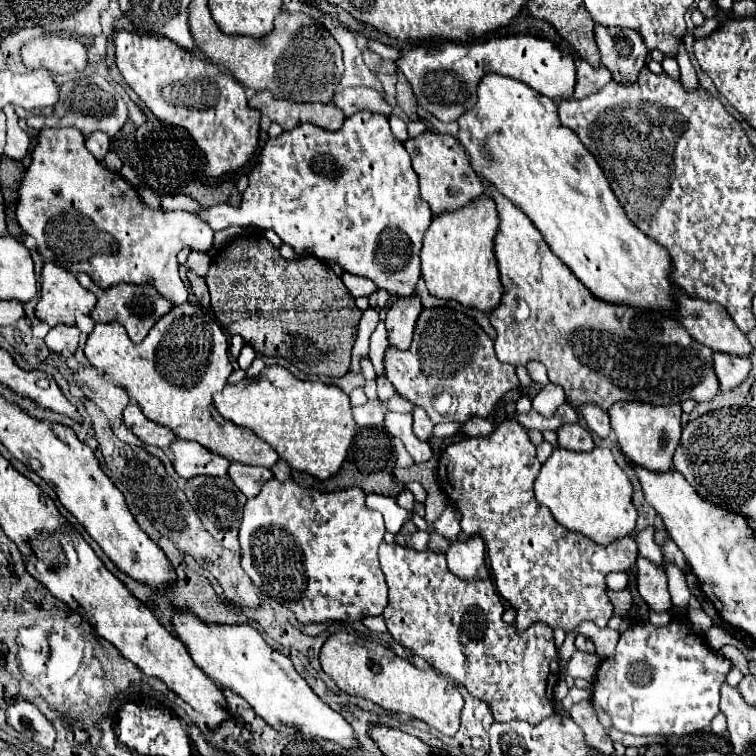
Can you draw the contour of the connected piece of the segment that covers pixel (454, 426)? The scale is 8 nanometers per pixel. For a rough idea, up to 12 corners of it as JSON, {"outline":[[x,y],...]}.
{"outline":[[458,422],[437,424],[433,429],[432,442],[437,438],[453,436],[462,424]]}

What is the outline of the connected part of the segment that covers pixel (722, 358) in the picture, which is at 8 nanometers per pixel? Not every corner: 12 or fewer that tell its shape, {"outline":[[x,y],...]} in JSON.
{"outline":[[714,355],[720,391],[738,387],[750,373],[746,357]]}

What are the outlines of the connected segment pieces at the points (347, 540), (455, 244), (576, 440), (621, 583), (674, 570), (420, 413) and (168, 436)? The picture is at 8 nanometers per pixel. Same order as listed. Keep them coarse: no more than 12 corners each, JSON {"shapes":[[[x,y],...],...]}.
{"shapes":[[[270,479],[242,569],[302,625],[388,605],[360,487]],[[486,195],[440,213],[422,245],[432,297],[500,303],[498,213]],[[582,425],[556,431],[558,445],[574,451],[590,451],[592,435]],[[610,573],[606,583],[610,589],[628,587],[628,573]],[[664,563],[674,609],[686,609],[690,591],[684,571]],[[414,407],[414,435],[428,441],[434,423],[422,407]],[[134,403],[124,423],[146,445],[168,449],[170,429],[146,419]]]}

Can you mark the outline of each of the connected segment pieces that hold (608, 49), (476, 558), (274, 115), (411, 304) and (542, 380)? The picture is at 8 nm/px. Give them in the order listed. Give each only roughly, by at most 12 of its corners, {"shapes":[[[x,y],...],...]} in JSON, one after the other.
{"shapes":[[[596,25],[612,81],[634,83],[648,49],[630,29]],[[482,537],[454,541],[450,573],[462,581],[488,579]],[[270,91],[248,99],[292,131],[312,123],[338,131],[344,113],[332,103],[294,103],[274,99]],[[418,297],[396,299],[386,313],[388,345],[406,349],[422,313]],[[542,363],[526,365],[532,383],[546,385],[548,375]]]}

